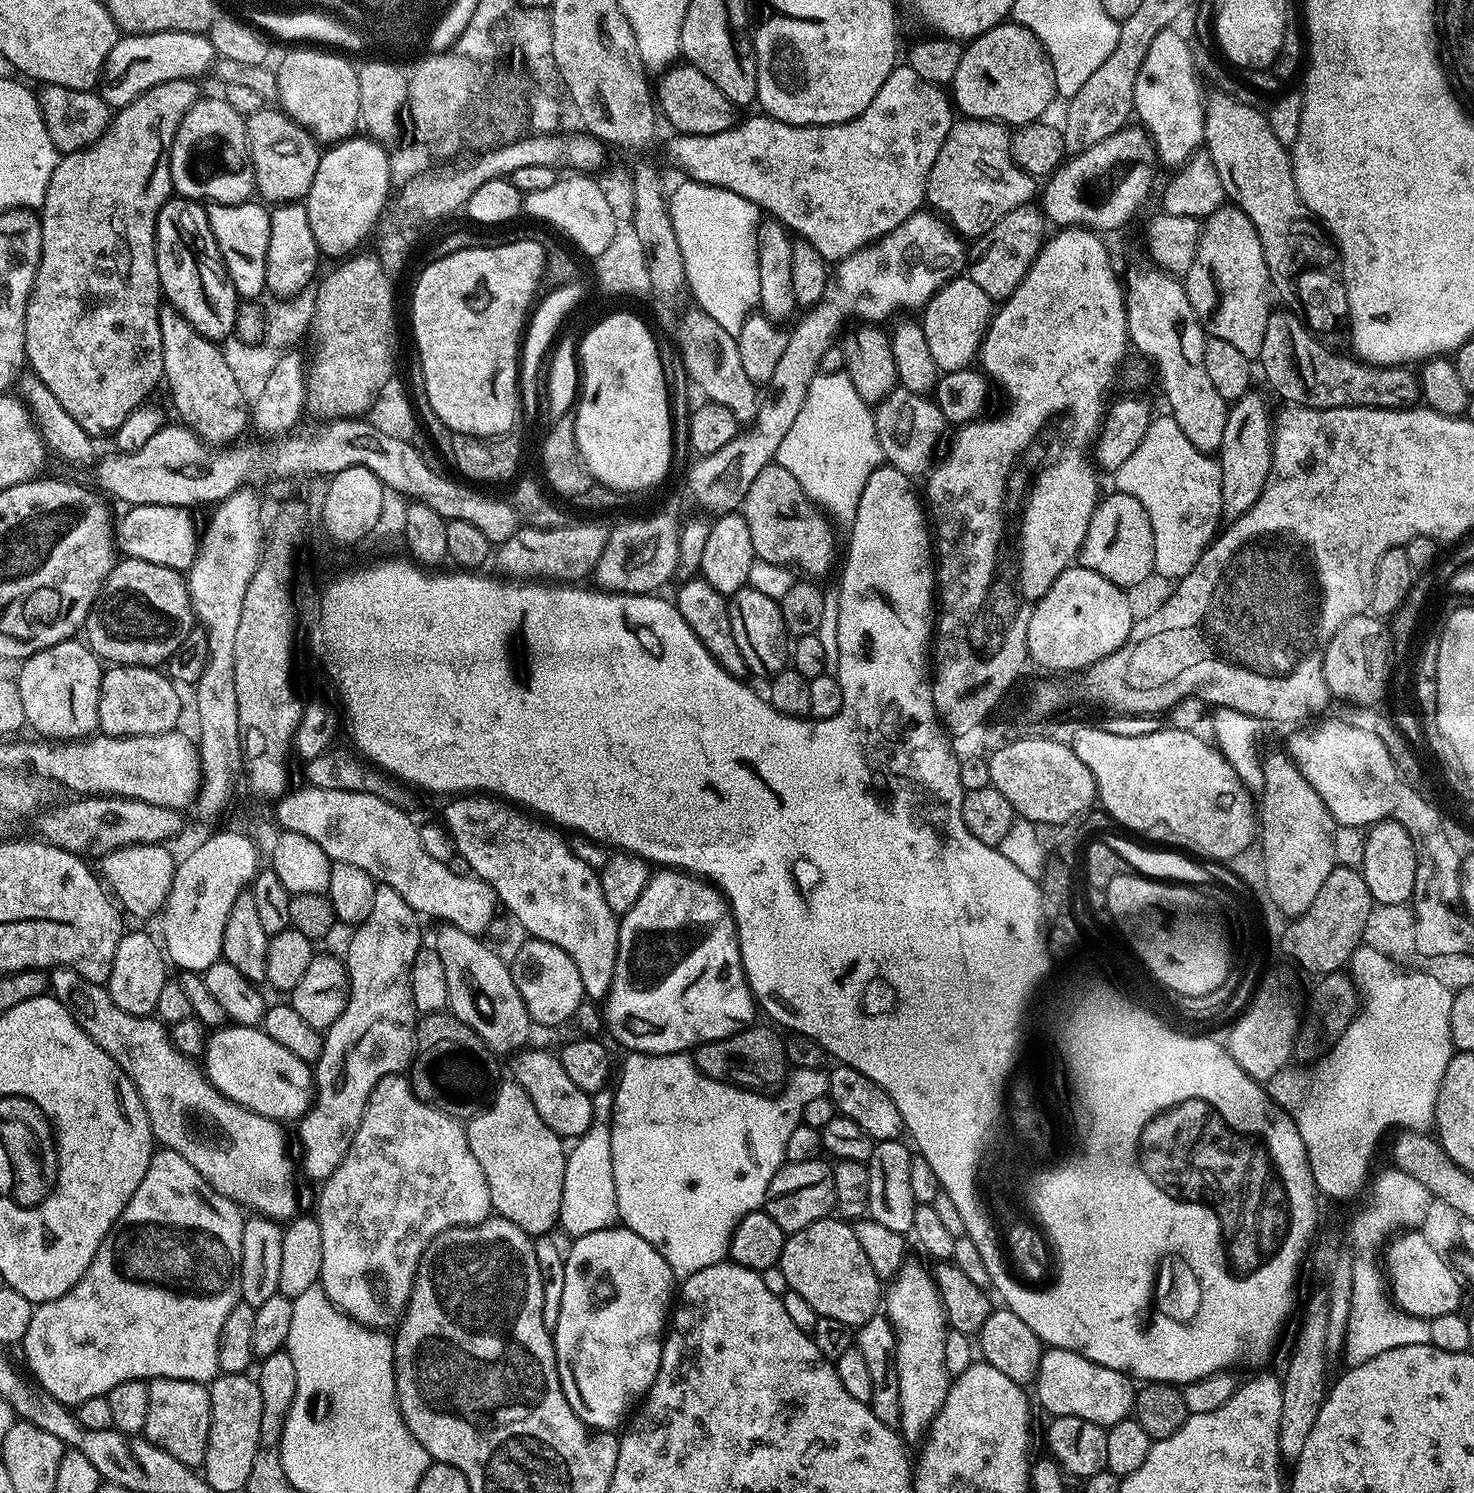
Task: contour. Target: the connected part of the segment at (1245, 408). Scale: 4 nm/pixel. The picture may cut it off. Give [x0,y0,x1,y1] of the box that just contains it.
[1218,390,1274,521]

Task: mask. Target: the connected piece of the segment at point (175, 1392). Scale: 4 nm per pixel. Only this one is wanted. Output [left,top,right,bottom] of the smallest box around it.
[142,1378,210,1469]

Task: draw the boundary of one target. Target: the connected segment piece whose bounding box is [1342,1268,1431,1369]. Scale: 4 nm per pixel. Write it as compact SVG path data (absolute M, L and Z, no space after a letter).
M1368 1268L1368 1284L1360 1284L1360 1316L1352 1316L1352 1332L1342 1332L1345 1369L1362 1366L1362 1362L1398 1346L1431 1344L1428 1321L1405 1312L1395 1312L1386 1297L1386 1284L1381 1276L1380 1268L1375 1272Z

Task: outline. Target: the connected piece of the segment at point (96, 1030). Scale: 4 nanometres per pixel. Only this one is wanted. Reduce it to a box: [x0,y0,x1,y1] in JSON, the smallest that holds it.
[50,968,297,1218]

